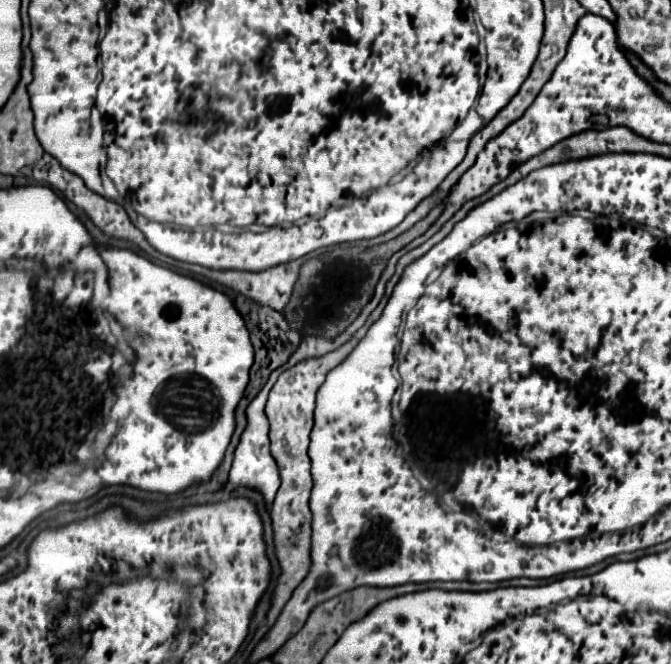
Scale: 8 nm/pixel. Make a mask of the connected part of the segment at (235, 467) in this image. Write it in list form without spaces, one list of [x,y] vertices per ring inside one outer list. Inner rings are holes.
[[[276,370],[272,374],[272,378],[266,382],[266,386],[258,392],[258,396],[250,402],[250,406],[246,408],[246,414],[248,414],[248,426],[240,438],[240,444],[234,452],[234,462],[232,462],[232,470],[230,470],[230,480],[226,484],[226,490],[228,492],[234,492],[238,488],[252,488],[252,490],[258,490],[266,502],[266,506],[272,504],[274,496],[276,496],[276,490],[280,486],[280,476],[278,476],[278,466],[270,454],[270,440],[268,440],[268,418],[266,418],[266,412],[264,412],[264,406],[266,406],[266,398],[268,398],[268,392],[272,388],[272,384],[276,382],[274,378],[278,376],[280,370]]]

